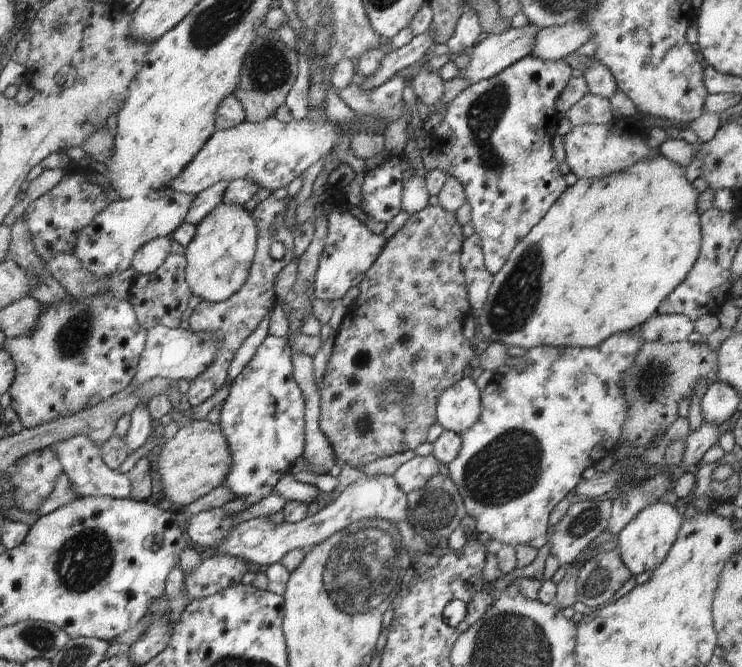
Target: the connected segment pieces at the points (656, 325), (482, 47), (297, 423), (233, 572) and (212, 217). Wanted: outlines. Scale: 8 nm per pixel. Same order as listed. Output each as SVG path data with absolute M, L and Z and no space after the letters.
M655 314L642 324L640 339L643 342L679 342L686 341L696 330L695 322L682 314Z
M531 23L526 24L524 28L510 28L499 34L485 34L470 51L468 66L458 72L456 78L463 78L469 84L478 83L484 79L490 79L503 72L508 66L519 62L522 58L530 55L534 50L534 38L541 29Z
M266 336L252 360L233 381L230 394L221 406L219 426L231 454L231 468L222 486L226 486L235 499L246 501L252 506L267 498L286 472L290 472L294 461L304 454L305 404L304 394L294 379L289 338Z
M217 555L202 560L191 573L184 574L188 602L208 598L230 586L241 584L248 572L246 561L241 557Z
M220 204L216 210L212 210L200 224L196 225L196 234L192 242L185 247L186 258L185 280L188 288L194 296L202 301L220 303L231 298L248 279L252 267L257 246L257 228L251 216L251 212L238 204Z

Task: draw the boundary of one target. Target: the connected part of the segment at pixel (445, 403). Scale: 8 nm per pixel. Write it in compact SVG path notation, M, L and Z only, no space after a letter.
M469 376L444 390L436 404L436 423L443 429L462 435L472 428L481 412L481 392Z

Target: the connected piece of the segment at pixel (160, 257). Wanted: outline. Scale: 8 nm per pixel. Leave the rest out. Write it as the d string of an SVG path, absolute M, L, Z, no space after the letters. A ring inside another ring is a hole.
M158 237L146 242L136 253L131 261L131 268L140 274L153 274L171 252L171 238Z

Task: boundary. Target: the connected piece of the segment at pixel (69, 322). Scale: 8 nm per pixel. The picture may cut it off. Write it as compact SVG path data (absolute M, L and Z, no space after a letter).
M110 292L94 294L88 298L70 298L70 302L54 302L42 306L40 318L32 330L21 336L6 338L2 348L12 356L15 366L15 380L10 386L10 406L18 415L18 426L32 429L48 424L58 418L72 416L86 408L92 408L108 398L120 394L132 382L147 340L147 331L140 326L134 306L116 298Z

